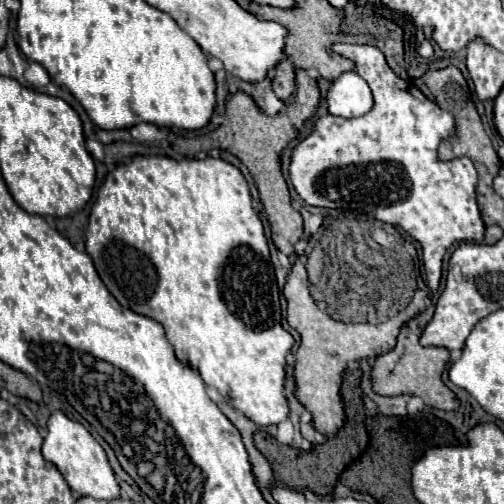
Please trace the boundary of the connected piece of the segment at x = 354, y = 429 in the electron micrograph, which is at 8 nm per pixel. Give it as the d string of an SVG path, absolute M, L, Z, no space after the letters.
M350 376L342 382L342 402L344 402L344 414L346 414L346 422L342 424L340 432L336 432L334 438L326 440L324 444L316 444L314 450L316 454L306 454L306 450L298 452L298 458L290 460L290 446L280 444L278 450L278 442L264 432L254 432L254 442L256 448L264 454L264 458L270 462L270 468L274 472L274 480L282 486L288 488L296 488L298 492L306 492L312 490L314 494L326 496L334 490L336 480L340 476L340 472L354 460L360 456L360 452L366 448L368 444L368 432L364 428L364 408L362 408L362 392L358 388L358 378Z

